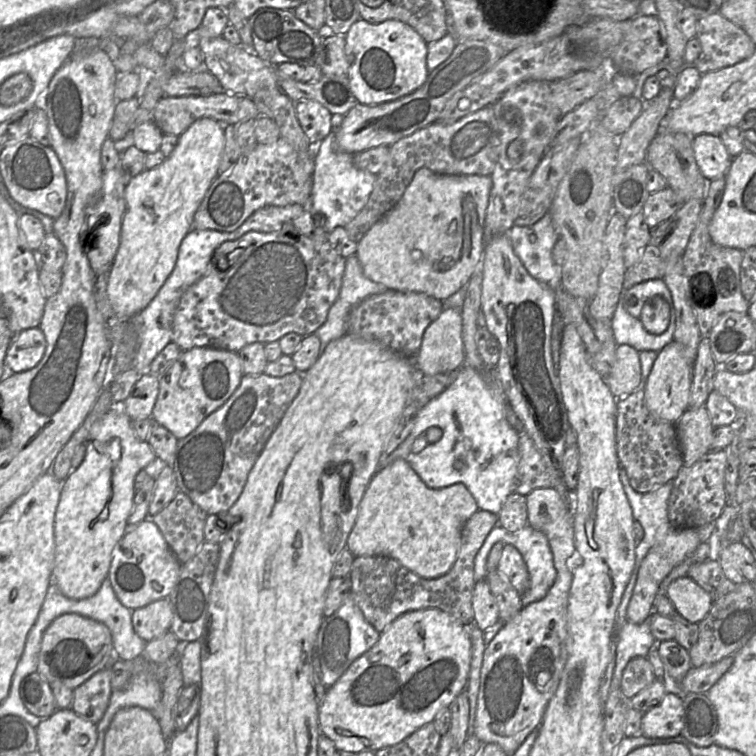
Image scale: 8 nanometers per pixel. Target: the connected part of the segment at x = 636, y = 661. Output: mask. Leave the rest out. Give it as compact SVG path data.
M635 657L624 668L620 685L621 693L626 700L630 700L655 679L653 667L647 657Z

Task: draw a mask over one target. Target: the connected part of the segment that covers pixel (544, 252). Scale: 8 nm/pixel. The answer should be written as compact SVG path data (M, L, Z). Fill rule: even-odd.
M547 212L532 226L519 226L514 224L507 232L515 254L519 257L529 274L539 282L547 285L557 292L561 288L561 266L557 265L552 258L552 250L560 238L555 230L552 217ZM534 232L537 236L536 242L531 243L529 236Z

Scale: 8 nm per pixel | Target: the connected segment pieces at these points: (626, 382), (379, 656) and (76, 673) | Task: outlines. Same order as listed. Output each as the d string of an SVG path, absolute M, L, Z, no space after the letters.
M618 344L615 363L610 374L603 378L616 399L626 397L641 386L639 352L627 344Z
M426 608L406 612L395 619L381 634L376 644L358 657L336 681L327 689L324 700L319 704L319 725L321 734L327 736L343 755L361 751L377 751L400 743L423 725L433 722L436 715L446 707L450 708L453 700L465 690L471 665L471 641L465 625L461 624L448 613L438 608Z
M76 614L60 615L46 629L38 656L37 671L51 686L62 684L71 689L108 667L114 659L110 630L101 622Z

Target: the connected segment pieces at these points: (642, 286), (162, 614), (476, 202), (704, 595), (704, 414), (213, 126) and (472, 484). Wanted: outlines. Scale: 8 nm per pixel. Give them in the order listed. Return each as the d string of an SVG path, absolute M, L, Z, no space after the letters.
M663 279L647 280L626 290L623 294L624 307L631 316L640 319L644 304L655 296L660 296L668 302L671 315L674 304L671 293Z
M161 598L132 611L136 633L146 642L162 636L171 629L173 609L168 598Z
M418 169L398 203L357 243L355 254L365 276L390 290L425 293L441 301L465 287L483 258L484 223L491 188L490 175L448 175Z
M689 576L674 580L668 586L666 595L676 611L691 623L700 622L712 605L710 594Z
M706 406L684 412L676 423L684 465L693 465L711 451L714 429Z
M212 118L198 119L179 136L176 148L164 162L151 170L143 170L126 185L126 210L122 218L120 244L110 269L107 286L115 322L127 321L144 310L172 273L180 244L192 229L196 210L218 176L224 144L223 124Z
M464 363L455 381L424 405L415 421L439 427L442 437L406 460L428 487L439 489L462 483L480 510L498 515L506 498L513 493L520 461L519 433L508 423L506 415L507 399L496 371L491 373L491 380L485 380Z

